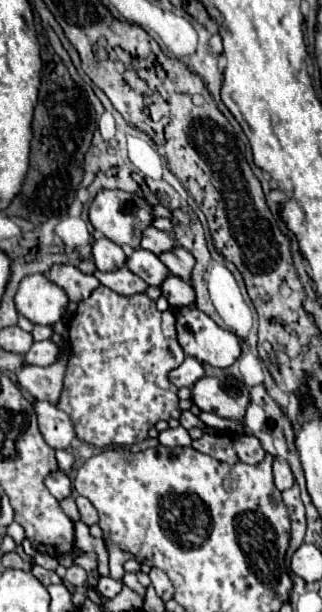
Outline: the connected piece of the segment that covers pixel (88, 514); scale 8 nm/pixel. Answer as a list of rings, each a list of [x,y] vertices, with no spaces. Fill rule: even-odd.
[[[77,496],[77,498],[75,498],[75,502],[77,502],[79,514],[81,514],[81,522],[85,522],[87,526],[91,526],[91,524],[97,524],[97,522],[99,522],[97,510],[95,510],[95,506],[93,506],[93,504],[91,504],[87,498]]]

